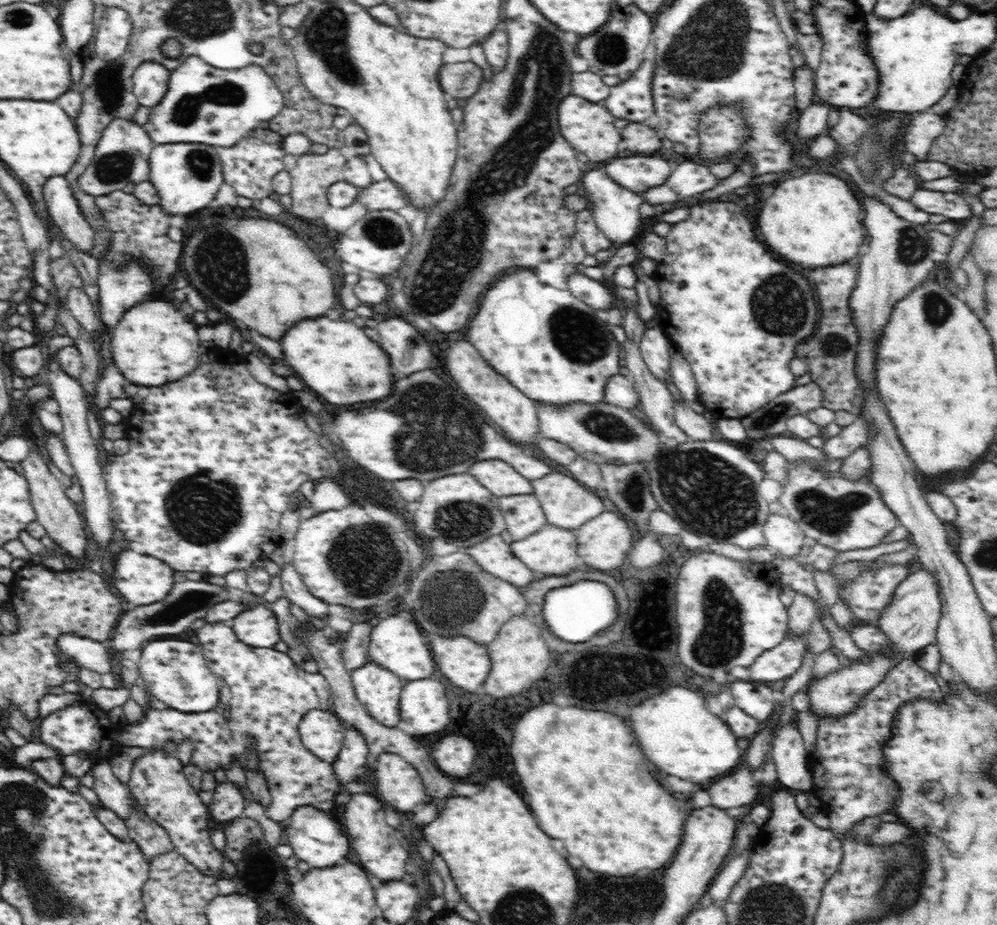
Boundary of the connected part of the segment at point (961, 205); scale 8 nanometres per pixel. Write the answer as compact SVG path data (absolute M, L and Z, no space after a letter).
M919 188L908 203L928 214L942 214L952 220L968 220L972 217L969 201L957 192L939 192Z

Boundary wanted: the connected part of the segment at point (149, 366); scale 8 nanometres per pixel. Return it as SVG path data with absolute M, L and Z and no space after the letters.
M150 300L132 307L110 332L109 343L117 369L131 383L140 386L162 386L164 382L174 382L190 374L200 356L196 328L174 308L174 304L164 300Z

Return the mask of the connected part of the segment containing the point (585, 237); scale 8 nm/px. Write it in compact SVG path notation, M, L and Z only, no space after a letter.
M588 207L576 213L576 236L582 241L587 254L613 249L613 242L598 228L594 213Z

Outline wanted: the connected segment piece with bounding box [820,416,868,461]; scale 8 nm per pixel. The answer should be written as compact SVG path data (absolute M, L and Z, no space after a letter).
M858 416L850 426L841 428L836 436L824 441L820 449L826 461L844 459L857 448L864 446L866 440L868 440L868 423L864 421L864 417Z

